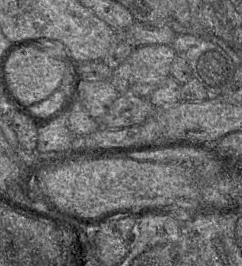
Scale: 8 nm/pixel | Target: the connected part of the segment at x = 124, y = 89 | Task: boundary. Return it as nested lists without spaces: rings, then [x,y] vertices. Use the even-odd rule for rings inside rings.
[[[170,45],[139,46],[113,69],[111,84],[119,95],[148,98],[170,76],[175,56],[176,52]]]

